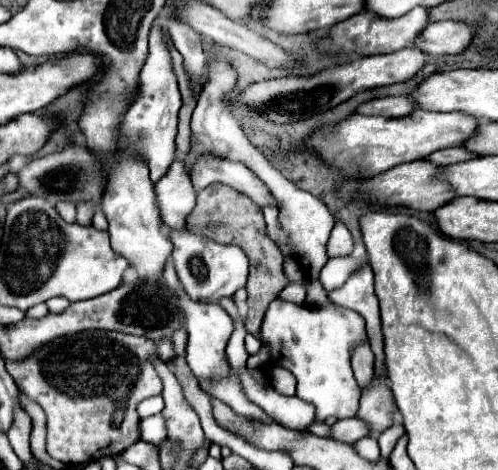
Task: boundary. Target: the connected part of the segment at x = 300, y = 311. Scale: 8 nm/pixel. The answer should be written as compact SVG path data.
M273 300L269 304L269 310L267 310L263 326L261 326L261 340L269 346L271 362L291 370L291 374L297 378L297 396L303 402L309 402L315 406L317 422L325 422L329 416L335 416L339 420L351 418L357 414L359 398L361 398L361 390L359 390L353 370L351 370L351 352L357 344L367 340L365 318L351 308L344 308L332 302L320 308L307 307L293 304L293 302Z

